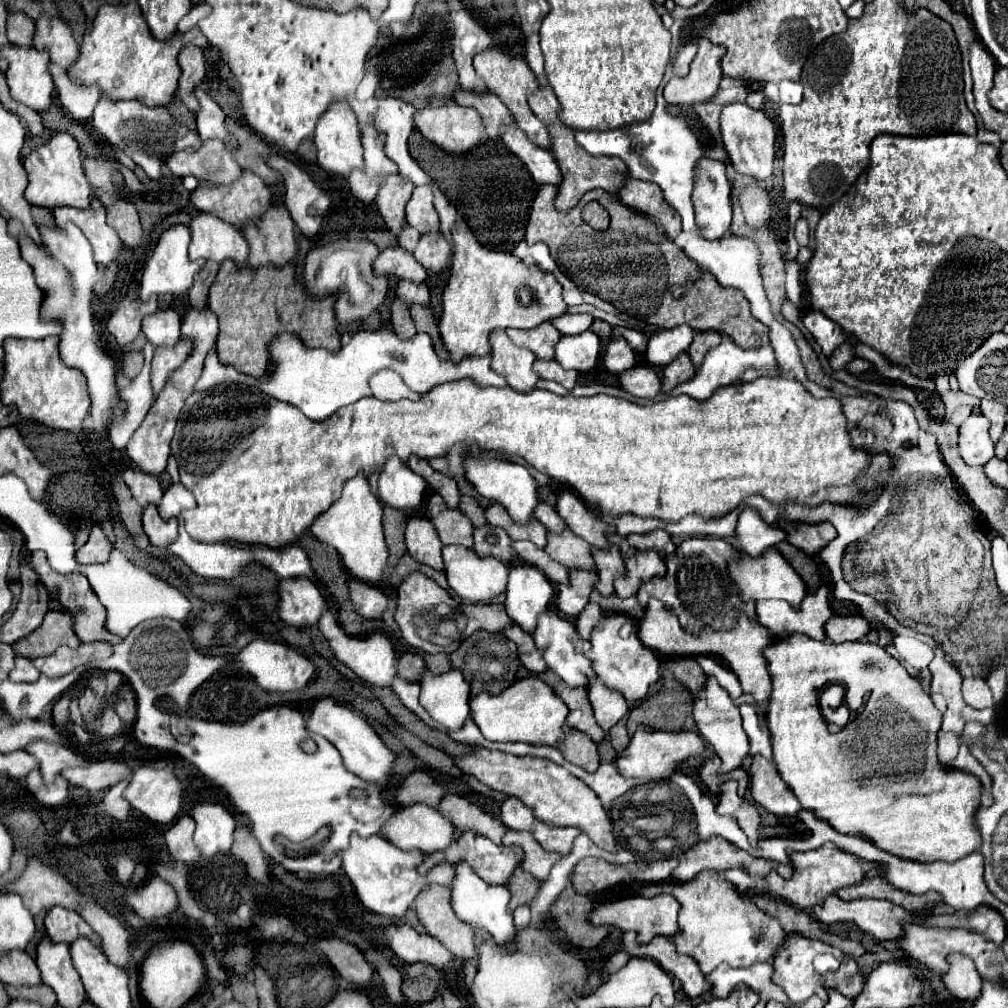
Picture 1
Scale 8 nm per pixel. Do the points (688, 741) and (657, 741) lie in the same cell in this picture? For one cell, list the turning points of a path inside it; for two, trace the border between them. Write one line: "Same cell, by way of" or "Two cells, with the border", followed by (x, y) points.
Same cell, by way of (672, 740)

